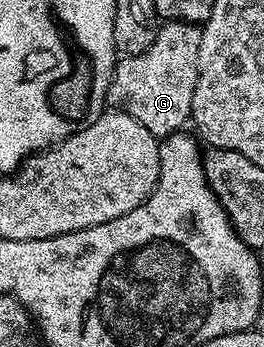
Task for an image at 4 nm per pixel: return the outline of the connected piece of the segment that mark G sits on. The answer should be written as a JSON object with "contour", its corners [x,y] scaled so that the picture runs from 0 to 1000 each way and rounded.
{"contour":[[[636,61],[583,107],[583,130],[553,153],[473,159],[443,179],[405,294],[443,320],[473,320],[508,349],[553,360],[568,383],[614,403],[686,375],[716,352],[735,291],[735,245],[750,245],[750,130],[765,130],[758,78],[735,66]]]}

